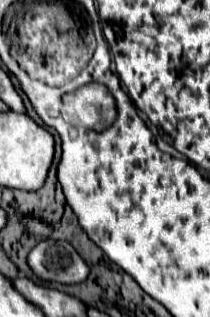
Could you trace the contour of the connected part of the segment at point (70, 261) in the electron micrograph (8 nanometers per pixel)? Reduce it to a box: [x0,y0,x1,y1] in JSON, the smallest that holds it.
[29,239,89,283]

